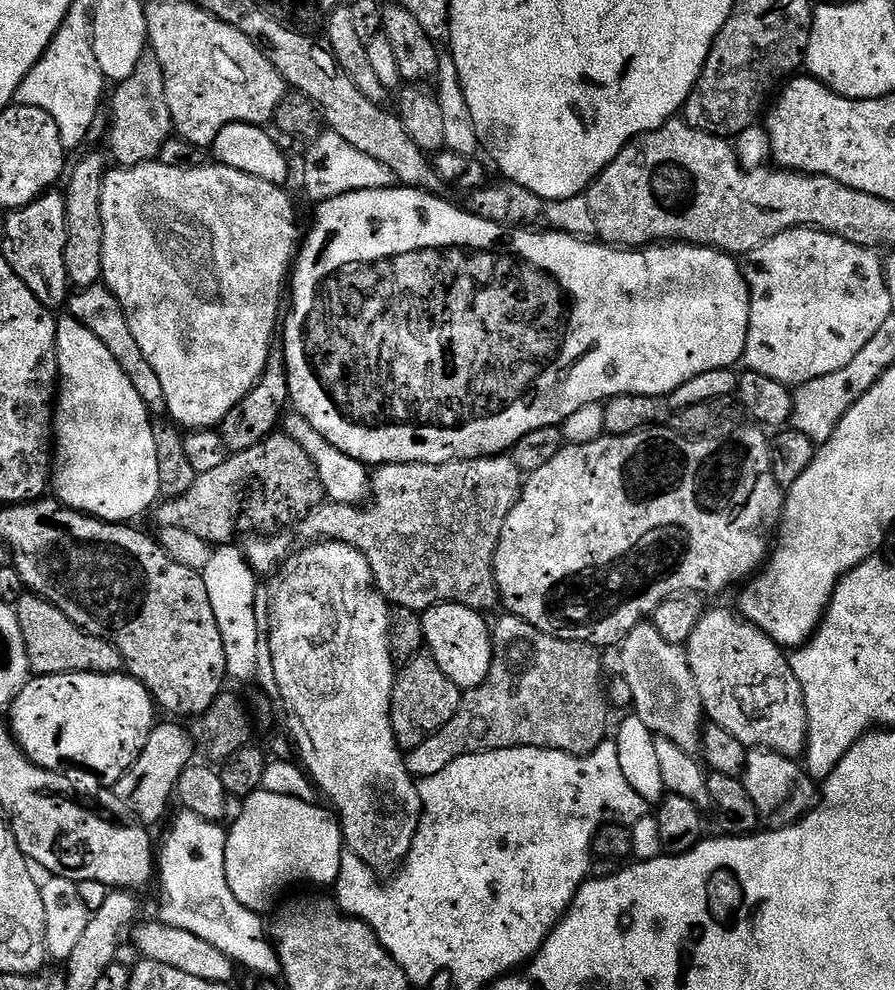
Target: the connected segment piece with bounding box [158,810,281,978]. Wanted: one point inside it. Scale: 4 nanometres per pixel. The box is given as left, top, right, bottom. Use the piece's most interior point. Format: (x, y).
(192, 867)

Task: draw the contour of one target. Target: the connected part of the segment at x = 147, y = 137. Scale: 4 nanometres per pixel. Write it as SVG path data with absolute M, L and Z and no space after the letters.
M145 54L134 68L134 72L124 81L117 83L114 90L116 93L113 96L111 93L110 96L112 116L110 115L106 135L106 145L108 144L109 148L107 151L110 156L110 151L112 151L111 159L121 168L133 168L139 164L153 163L159 157L162 146L166 146L166 142L173 139L174 136L170 106L166 106L166 78L162 74L162 66L158 62L158 58L151 54Z

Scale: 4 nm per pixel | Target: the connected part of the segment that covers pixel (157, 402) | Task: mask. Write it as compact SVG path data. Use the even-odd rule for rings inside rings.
M103 283L73 291L66 304L66 312L78 322L82 322L82 326L86 326L86 330L90 330L90 334L94 334L94 338L98 338L98 342L102 342L102 346L106 346L110 354L114 354L114 362L122 366L122 374L130 378L130 386L138 390L149 413L156 418L163 417L168 407L166 406L166 394L162 390L162 382L158 379L154 366L146 362L146 354L142 354L142 349L138 346L134 334L130 334L130 322L126 322L126 314L118 298L114 298L112 291L104 287Z

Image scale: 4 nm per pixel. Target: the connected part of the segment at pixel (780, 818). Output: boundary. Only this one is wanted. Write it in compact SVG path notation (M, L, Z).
M751 749L742 775L743 784L756 806L759 823L769 829L784 828L805 816L818 803L818 784L799 759L764 749Z

